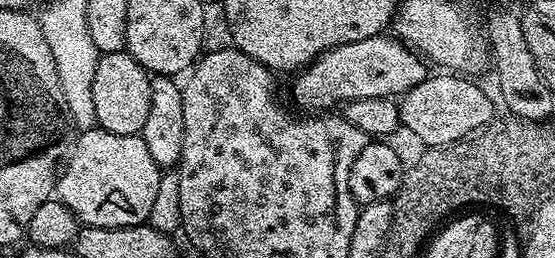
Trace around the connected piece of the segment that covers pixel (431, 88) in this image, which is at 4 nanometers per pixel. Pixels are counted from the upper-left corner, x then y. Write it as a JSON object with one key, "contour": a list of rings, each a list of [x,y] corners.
{"contour":[[[457,73],[430,74],[429,78],[415,85],[415,89],[400,96],[401,127],[409,130],[415,138],[422,139],[425,147],[442,147],[466,139],[468,135],[492,123],[495,112],[488,93],[469,79],[472,78]]]}

